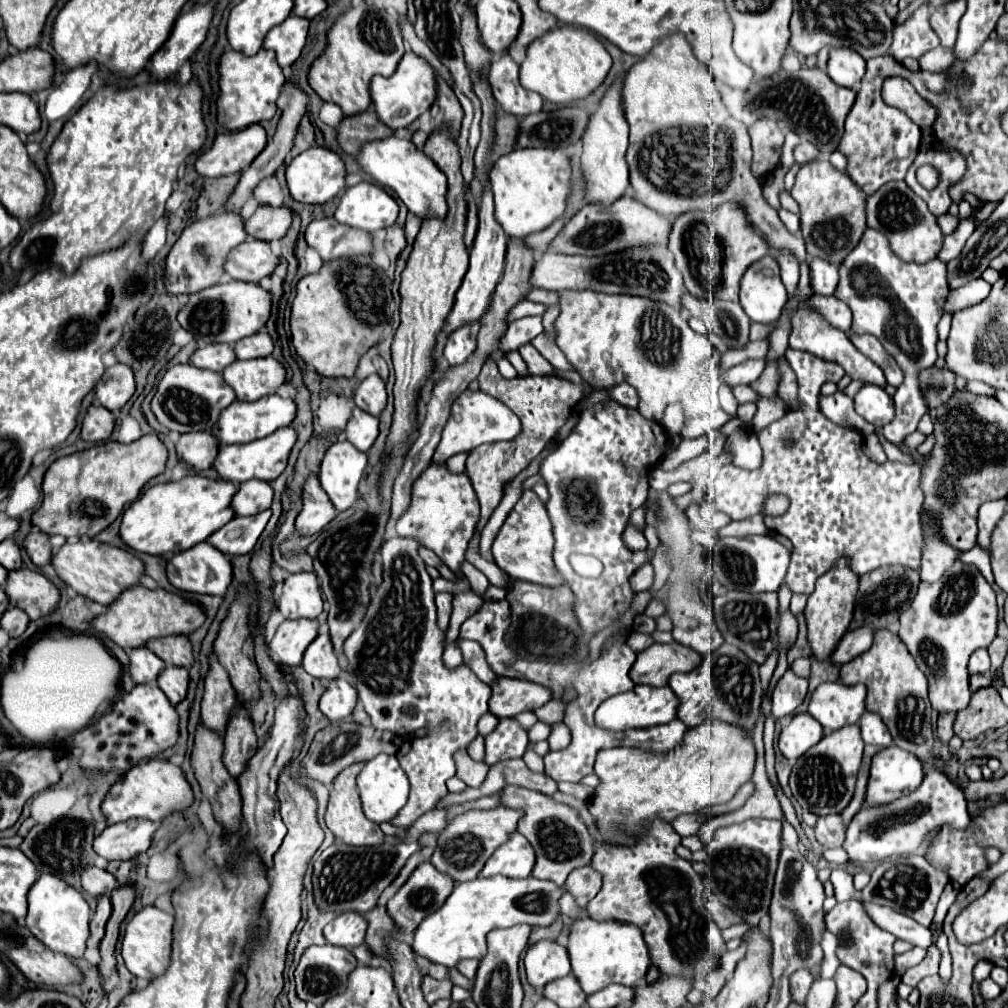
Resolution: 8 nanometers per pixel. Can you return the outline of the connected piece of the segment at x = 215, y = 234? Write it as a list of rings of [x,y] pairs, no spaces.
[[[219,214],[209,216],[205,220],[197,220],[195,224],[187,226],[181,234],[181,238],[173,244],[171,252],[165,258],[165,270],[163,270],[163,284],[169,294],[193,294],[197,290],[209,288],[219,282],[223,276],[221,262],[225,260],[225,254],[237,244],[241,244],[247,238],[243,230],[243,218],[235,214]]]

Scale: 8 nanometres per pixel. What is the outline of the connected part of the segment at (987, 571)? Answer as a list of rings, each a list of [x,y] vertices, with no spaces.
[[[975,546],[969,551],[960,552],[958,559],[963,563],[973,564],[983,574],[984,578],[991,584],[994,584],[994,576],[990,563],[990,553],[983,550],[980,546]]]

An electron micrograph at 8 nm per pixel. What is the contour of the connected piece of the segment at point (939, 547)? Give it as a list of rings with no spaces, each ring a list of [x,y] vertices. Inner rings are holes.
[[[929,514],[927,520],[923,522],[923,532],[925,532],[925,554],[921,560],[921,580],[935,582],[957,560],[957,550],[951,550],[949,546],[945,546],[945,542],[941,542],[941,538],[937,538],[933,514]]]

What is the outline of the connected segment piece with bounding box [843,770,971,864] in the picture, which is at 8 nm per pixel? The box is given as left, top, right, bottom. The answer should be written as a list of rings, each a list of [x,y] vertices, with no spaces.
[[[927,770],[921,786],[915,792],[889,804],[865,806],[859,810],[847,826],[843,848],[847,850],[851,862],[881,862],[891,856],[903,856],[919,850],[919,844],[923,844],[929,836],[935,836],[945,824],[953,826],[955,830],[967,830],[969,820],[971,816],[967,812],[967,802],[959,786],[955,786],[943,772]]]

